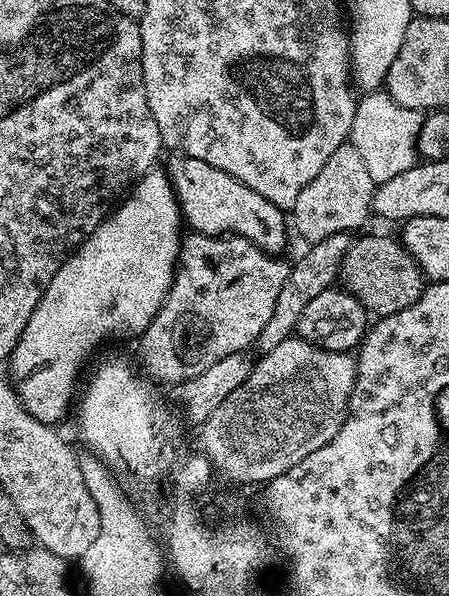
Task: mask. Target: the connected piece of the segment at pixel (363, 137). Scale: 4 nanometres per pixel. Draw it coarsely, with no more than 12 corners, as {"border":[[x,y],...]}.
{"border":[[358,100],[349,141],[374,186],[418,164],[422,110]]}

